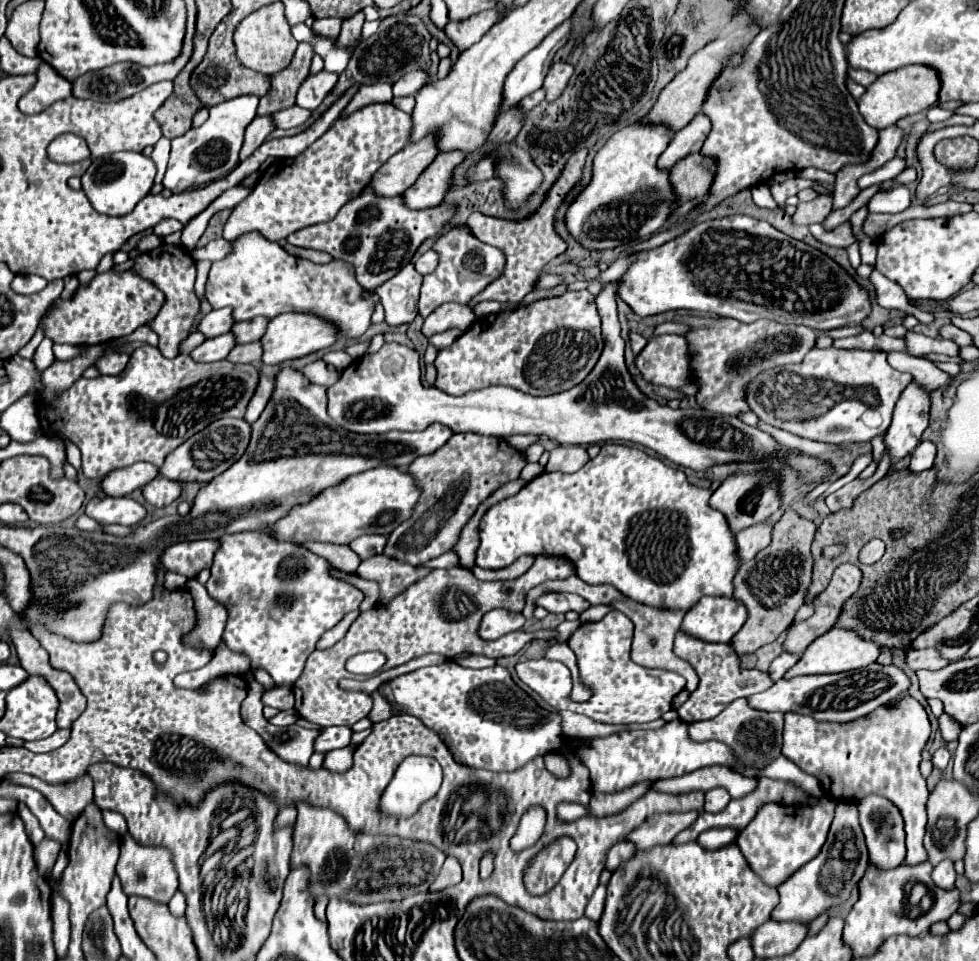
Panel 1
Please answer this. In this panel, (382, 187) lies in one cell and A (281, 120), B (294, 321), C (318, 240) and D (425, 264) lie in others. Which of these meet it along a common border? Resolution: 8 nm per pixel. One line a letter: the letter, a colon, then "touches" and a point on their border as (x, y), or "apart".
A: apart
B: apart
C: touches (381, 197)
D: apart

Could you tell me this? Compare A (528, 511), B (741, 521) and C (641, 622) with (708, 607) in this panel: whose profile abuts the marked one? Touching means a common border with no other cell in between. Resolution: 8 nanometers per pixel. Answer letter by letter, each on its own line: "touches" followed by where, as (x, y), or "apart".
A: touches (706, 596)
B: apart
C: touches (682, 620)

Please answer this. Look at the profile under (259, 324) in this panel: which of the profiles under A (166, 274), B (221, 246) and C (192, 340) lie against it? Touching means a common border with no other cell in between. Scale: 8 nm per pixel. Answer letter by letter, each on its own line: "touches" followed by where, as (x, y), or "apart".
A: apart
B: apart
C: apart

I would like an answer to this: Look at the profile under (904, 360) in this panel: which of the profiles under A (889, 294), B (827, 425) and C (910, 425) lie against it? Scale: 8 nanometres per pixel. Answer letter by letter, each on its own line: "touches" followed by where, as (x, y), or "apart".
A: apart
B: touches (897, 369)
C: touches (922, 388)

